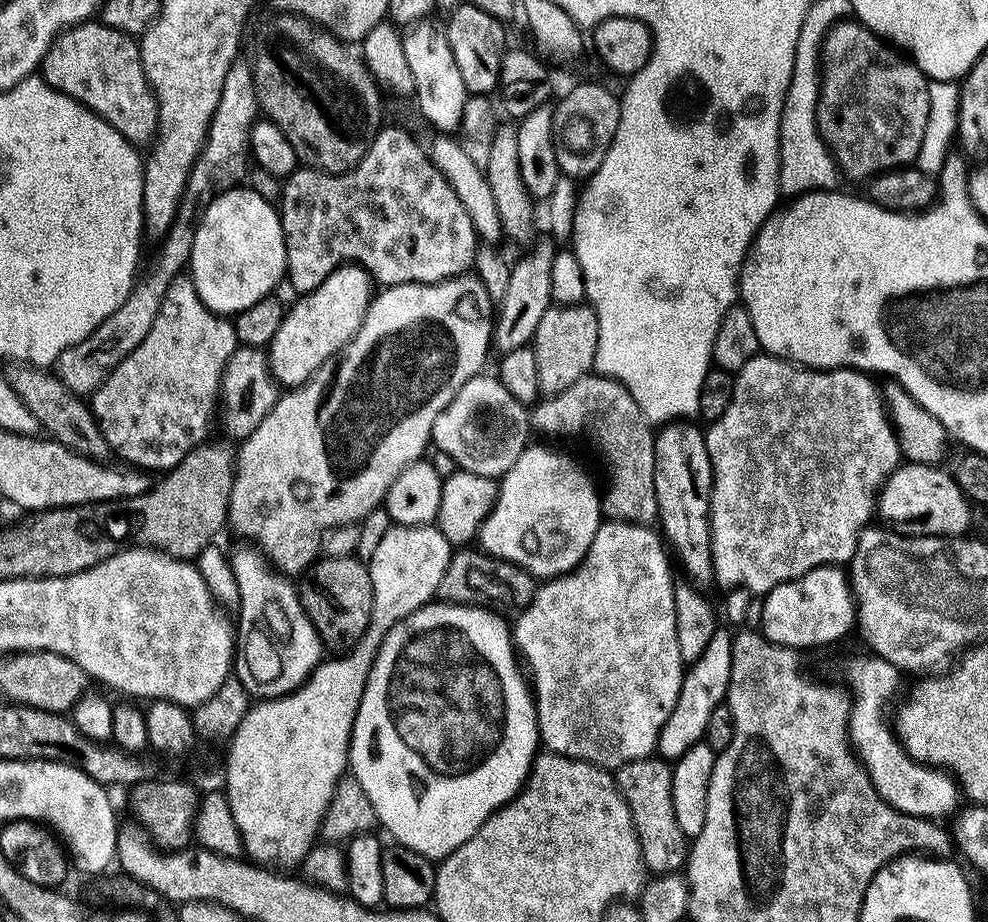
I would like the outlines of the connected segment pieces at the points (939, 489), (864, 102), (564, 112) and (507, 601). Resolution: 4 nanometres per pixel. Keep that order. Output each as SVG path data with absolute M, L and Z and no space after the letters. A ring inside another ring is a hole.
M901 463L888 475L888 481L880 487L880 495L876 498L876 510L881 520L889 529L906 536L963 536L972 524L970 501L958 486L955 475L951 471L943 472L943 467L935 464Z
M855 18L840 20L828 32L828 37L824 45L820 47L820 59L822 61L822 71L820 73L820 93L816 103L816 125L820 131L820 137L824 140L824 145L836 159L836 167L840 169L843 179L861 180L867 182L879 172L888 172L891 168L907 168L915 165L918 158L918 150L922 147L922 137L926 135L926 122L930 118L930 90L929 79L918 65L912 63L911 59L903 51L897 50L888 41L880 39L875 32L871 32L865 25Z
M576 84L552 108L552 137L554 138L554 158L558 158L558 166L565 177L572 180L587 181L602 166L602 158L606 158L606 150L614 142L614 134L618 130L620 117L620 96L600 84Z
M462 548L453 553L451 562L447 564L439 580L437 597L443 603L474 605L505 613L517 611L526 598L526 592L524 596L524 580L526 581L524 569L516 564L496 559L479 549L470 549Z

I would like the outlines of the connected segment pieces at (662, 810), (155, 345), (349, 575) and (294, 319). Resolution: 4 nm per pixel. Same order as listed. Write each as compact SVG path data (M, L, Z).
M653 754L626 762L621 768L615 769L614 775L618 790L632 815L645 869L656 876L670 876L685 867L690 840L682 834L674 819L672 764L658 757Z
M184 274L176 276L166 290L166 298L162 298L162 306L158 306L158 318L154 318L150 334L142 338L138 350L122 358L119 366L103 377L104 385L90 399L92 417L100 428L100 440L124 459L121 461L149 473L163 474L178 466L190 450L209 439L208 427L211 424L213 427L218 412L220 379L237 346L235 323L208 309L202 298L198 298L191 278Z
M325 555L317 559L310 569L310 577L316 583L316 588L320 591L320 596L324 601L321 604L311 605L308 608L308 617L315 626L316 633L320 635L321 645L325 649L348 650L352 645L357 644L362 638L362 634L368 628L370 614L374 606L374 586L370 586L370 570L368 564L363 560L357 560L355 555L346 557L332 557Z
M359 264L336 268L314 290L303 293L296 305L289 307L266 349L268 369L276 383L291 390L310 380L319 368L325 367L354 338L362 326L374 295L374 281Z

